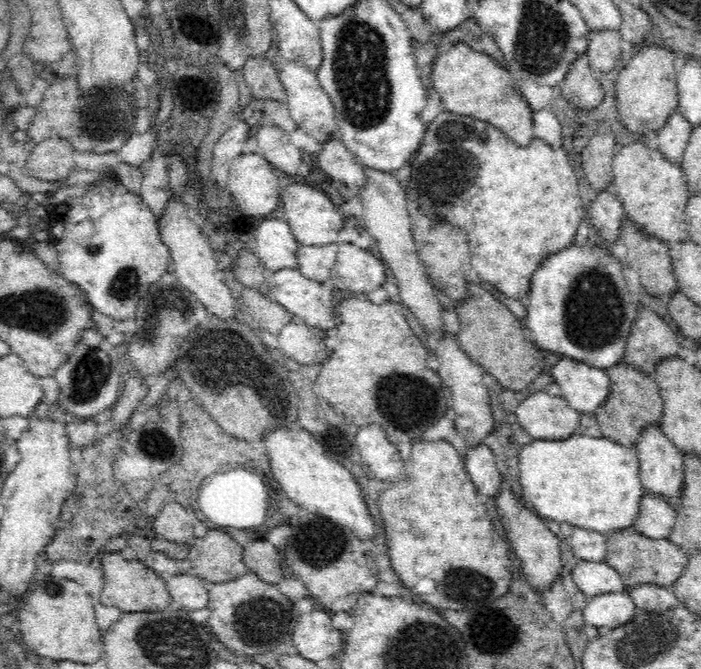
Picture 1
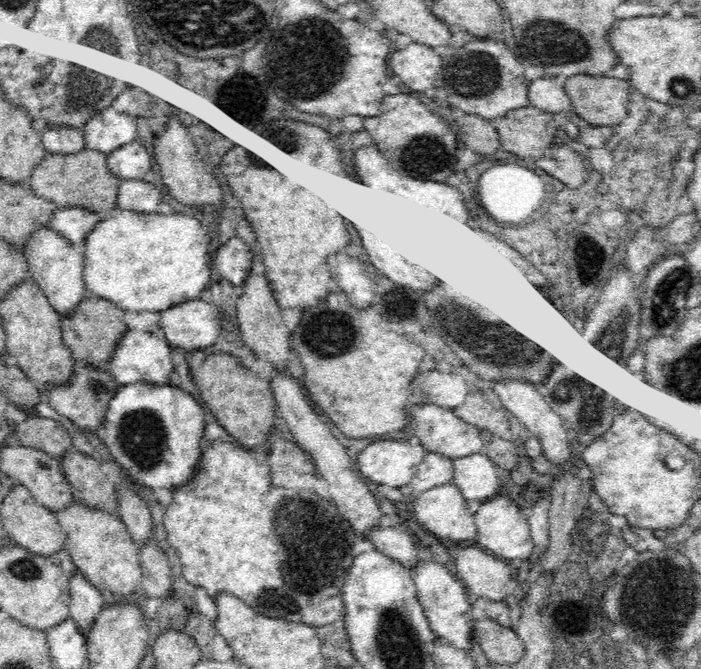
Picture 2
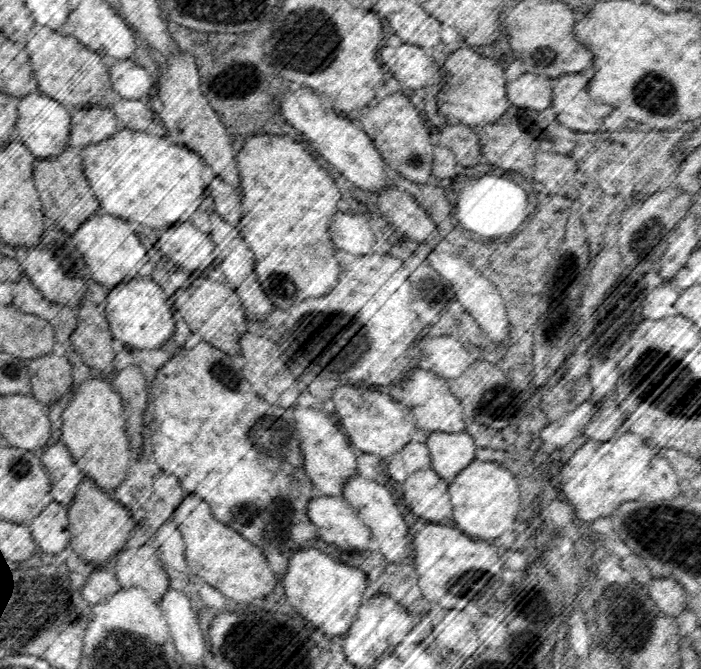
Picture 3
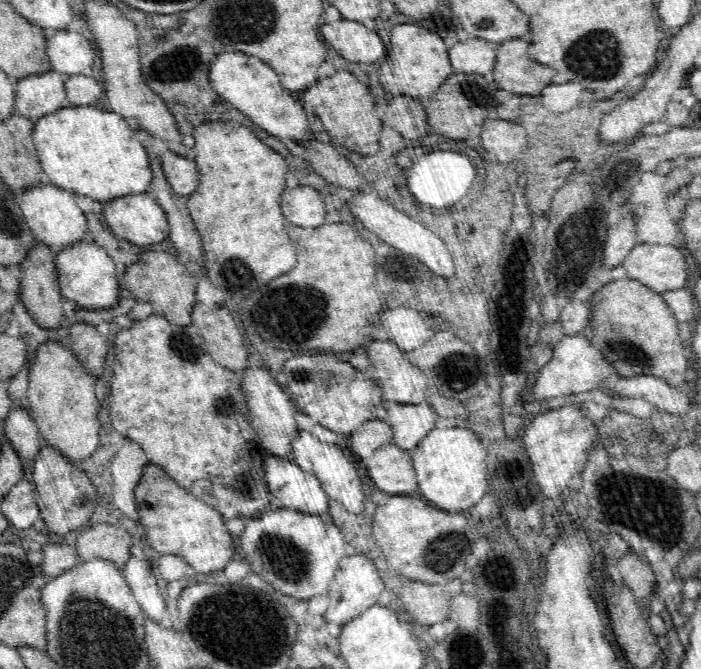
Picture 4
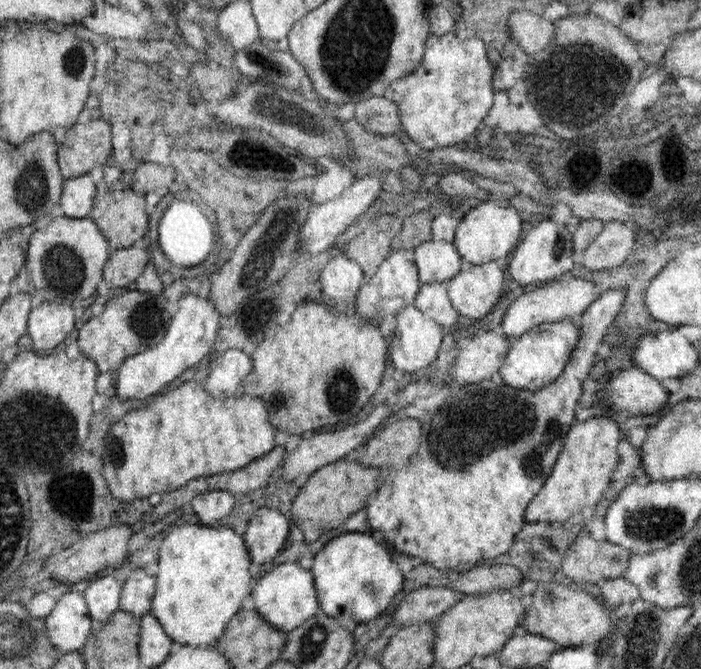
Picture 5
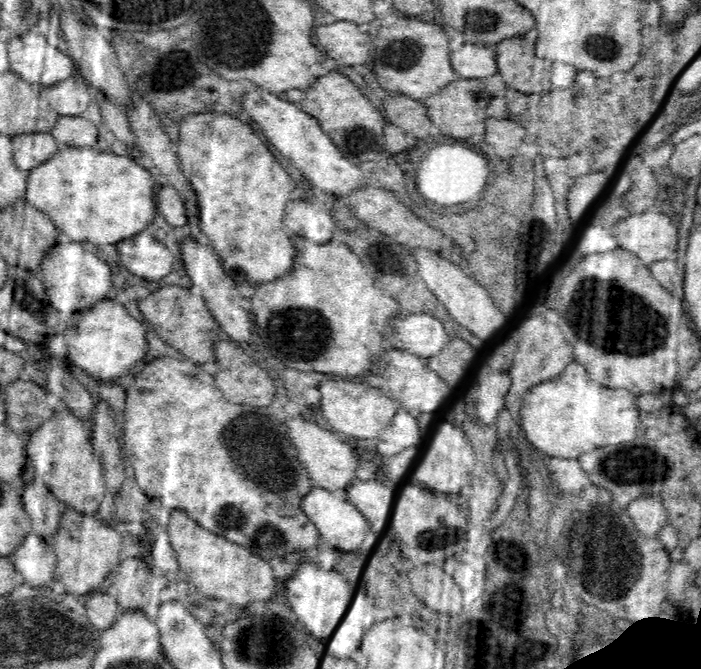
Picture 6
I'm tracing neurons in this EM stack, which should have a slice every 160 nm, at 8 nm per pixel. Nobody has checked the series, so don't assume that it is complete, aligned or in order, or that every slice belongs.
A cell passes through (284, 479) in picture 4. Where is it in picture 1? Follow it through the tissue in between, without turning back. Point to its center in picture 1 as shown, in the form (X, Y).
(367, 67)

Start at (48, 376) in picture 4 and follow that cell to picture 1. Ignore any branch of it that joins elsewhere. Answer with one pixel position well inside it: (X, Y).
(653, 192)

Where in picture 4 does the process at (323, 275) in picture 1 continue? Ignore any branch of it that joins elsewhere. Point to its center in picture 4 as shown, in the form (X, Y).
(365, 442)

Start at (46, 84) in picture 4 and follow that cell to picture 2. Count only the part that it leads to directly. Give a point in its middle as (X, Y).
(76, 224)

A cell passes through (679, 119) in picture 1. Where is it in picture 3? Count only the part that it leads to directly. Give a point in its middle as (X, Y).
(65, 474)

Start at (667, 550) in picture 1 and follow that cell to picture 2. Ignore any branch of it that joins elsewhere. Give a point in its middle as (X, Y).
(84, 179)

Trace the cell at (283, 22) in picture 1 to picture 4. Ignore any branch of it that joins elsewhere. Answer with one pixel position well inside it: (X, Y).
(203, 438)

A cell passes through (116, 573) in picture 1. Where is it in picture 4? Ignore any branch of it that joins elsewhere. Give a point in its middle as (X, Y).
(516, 73)

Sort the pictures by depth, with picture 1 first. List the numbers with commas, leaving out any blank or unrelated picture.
1, 2, 5, 6, 3, 4

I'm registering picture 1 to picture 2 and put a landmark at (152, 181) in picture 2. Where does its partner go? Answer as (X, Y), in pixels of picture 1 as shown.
(576, 566)

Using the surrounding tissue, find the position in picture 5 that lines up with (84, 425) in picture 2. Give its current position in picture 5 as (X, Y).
(366, 641)

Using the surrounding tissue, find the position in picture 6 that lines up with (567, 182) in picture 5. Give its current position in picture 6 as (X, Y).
(502, 539)

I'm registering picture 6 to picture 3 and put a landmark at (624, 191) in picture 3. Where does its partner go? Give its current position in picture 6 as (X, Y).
(576, 150)

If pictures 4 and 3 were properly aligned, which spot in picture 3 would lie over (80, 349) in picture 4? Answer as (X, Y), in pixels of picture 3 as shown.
(119, 363)

